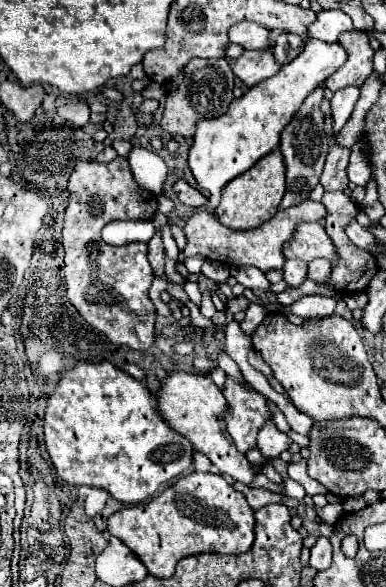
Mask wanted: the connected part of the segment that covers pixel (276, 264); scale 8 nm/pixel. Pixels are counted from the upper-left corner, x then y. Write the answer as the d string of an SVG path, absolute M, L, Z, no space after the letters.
M302 201L300 205L288 207L288 209L280 209L270 221L266 221L264 225L260 225L258 229L250 229L250 231L232 231L226 229L224 225L220 225L220 221L208 213L208 211L198 211L194 217L188 219L184 233L186 233L186 249L184 255L192 257L192 255L202 255L204 259L210 261L218 261L222 265L254 265L258 269L272 271L272 269L282 269L284 267L284 255L282 255L282 247L286 241L290 241L294 237L296 225L300 223L308 223L308 221L320 221L322 217L326 217L326 209L322 203L316 201Z

